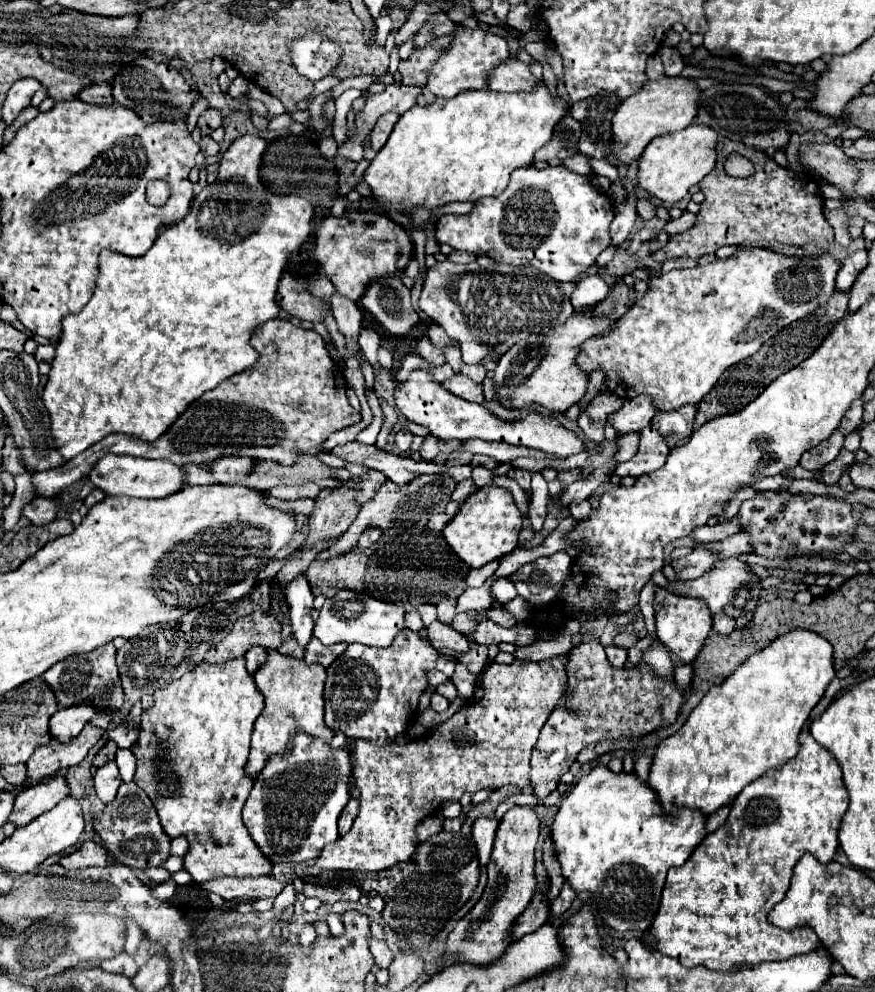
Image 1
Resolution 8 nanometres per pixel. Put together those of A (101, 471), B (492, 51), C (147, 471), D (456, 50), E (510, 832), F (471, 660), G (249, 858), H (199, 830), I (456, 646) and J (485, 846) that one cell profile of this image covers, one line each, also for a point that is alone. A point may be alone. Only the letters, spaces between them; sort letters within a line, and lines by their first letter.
A C
B D
E
F
G H
I
J

